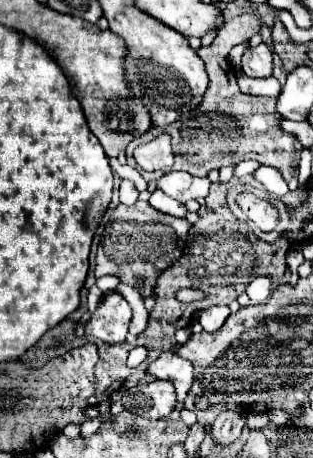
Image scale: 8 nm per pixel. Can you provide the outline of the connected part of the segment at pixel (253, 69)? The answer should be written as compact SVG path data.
M258 44L256 48L244 52L242 56L242 72L250 78L266 78L272 76L272 52L266 44Z

